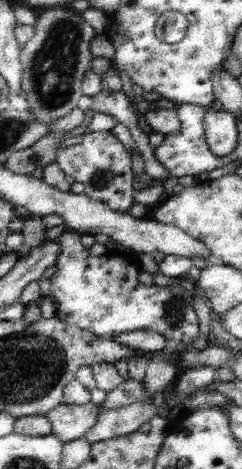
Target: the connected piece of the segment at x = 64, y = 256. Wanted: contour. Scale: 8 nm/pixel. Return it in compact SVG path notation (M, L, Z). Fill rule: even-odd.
M68 230L57 237L56 272L50 278L49 294L57 302L55 316L99 337L111 337L127 331L150 329L169 338L169 348L192 343L199 338L199 317L193 307L193 294L183 286L143 285L137 281L140 267L130 265L125 254L108 251L95 256L83 247L80 233Z

